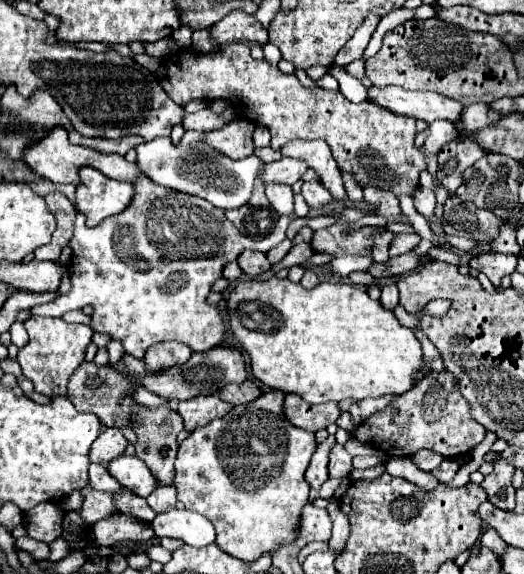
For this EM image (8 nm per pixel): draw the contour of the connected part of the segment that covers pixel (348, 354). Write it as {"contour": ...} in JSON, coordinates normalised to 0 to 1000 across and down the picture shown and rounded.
{"contour":[[[515,483],[511,490],[469,486],[469,490],[458,490],[454,503],[447,503],[435,514],[431,538],[435,538],[435,566],[439,566],[439,577],[443,577],[447,591],[477,618],[477,639],[481,639],[485,657],[515,678],[538,678],[542,685],[565,685],[576,695],[584,695],[588,702],[622,702],[622,699],[641,699],[645,702],[660,692],[687,699],[687,695],[698,695],[698,692],[725,692],[725,688],[740,688],[740,685],[767,688],[790,671],[786,650],[805,639],[802,594],[790,587],[786,573],[767,570],[748,542],[737,542],[733,535],[725,535],[725,524],[710,524],[695,503],[676,500],[668,493],[626,493],[626,490],[618,490],[618,493],[607,493],[599,503],[580,503],[573,493],[557,493],[550,486],[531,486],[531,483]]]}

